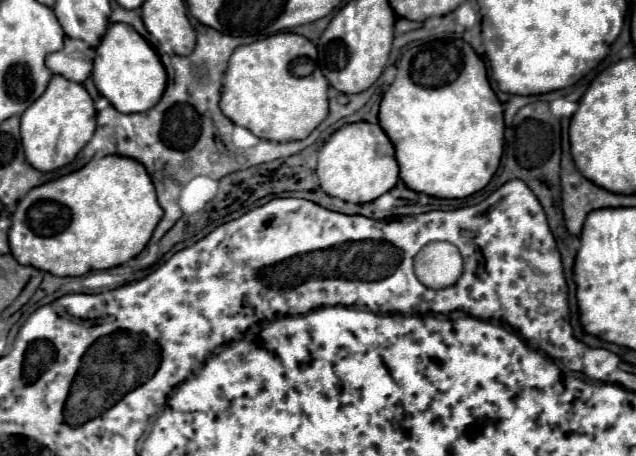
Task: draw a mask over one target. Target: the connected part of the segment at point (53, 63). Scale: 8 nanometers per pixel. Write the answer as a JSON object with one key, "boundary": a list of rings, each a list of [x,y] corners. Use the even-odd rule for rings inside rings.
{"boundary":[[[67,36],[65,48],[47,56],[45,62],[53,74],[61,74],[73,82],[83,82],[93,70],[93,58],[95,58],[93,48],[87,48],[81,40]]]}

